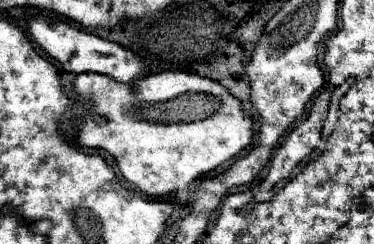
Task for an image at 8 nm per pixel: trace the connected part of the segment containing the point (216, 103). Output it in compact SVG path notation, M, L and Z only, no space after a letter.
M160 72L140 82L116 82L100 74L80 74L74 84L76 92L92 102L92 114L84 120L78 142L86 148L102 148L116 158L122 176L136 184L148 196L166 196L178 192L192 180L222 166L252 142L252 118L244 114L242 104L220 82L188 72Z

